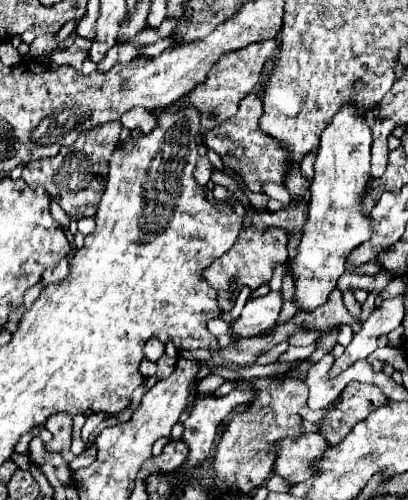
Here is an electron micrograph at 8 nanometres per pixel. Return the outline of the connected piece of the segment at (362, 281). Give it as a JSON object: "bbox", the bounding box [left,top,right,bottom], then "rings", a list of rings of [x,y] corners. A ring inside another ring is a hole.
{"bbox":[336,273,377,292],"rings":[[[344,273],[342,280],[340,279],[338,285],[336,285],[342,292],[346,291],[349,287],[353,290],[364,289],[367,292],[372,292],[375,289],[375,281],[377,275],[361,276],[350,273]]]}

